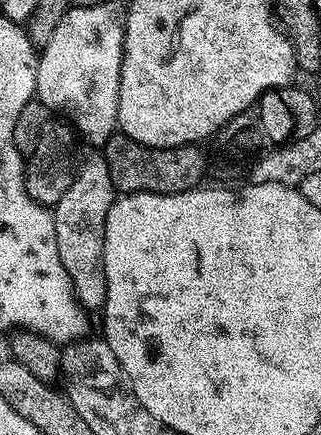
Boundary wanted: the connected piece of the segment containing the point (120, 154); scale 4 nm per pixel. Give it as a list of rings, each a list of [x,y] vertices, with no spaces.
[[[115,133],[104,145],[104,158],[115,192],[137,195],[140,191],[151,191],[157,195],[175,195],[181,191],[193,191],[205,180],[202,178],[206,175],[206,155],[202,149],[201,146],[192,143],[186,143],[183,147],[149,147],[140,141],[132,141],[132,137]]]

